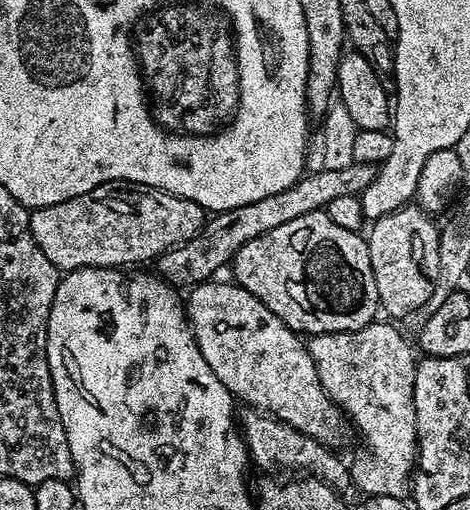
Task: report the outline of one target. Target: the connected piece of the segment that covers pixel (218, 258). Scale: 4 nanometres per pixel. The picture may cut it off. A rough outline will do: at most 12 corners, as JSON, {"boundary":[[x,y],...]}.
{"boundary":[[373,164],[308,171],[281,194],[214,213],[158,257],[175,286],[210,281],[253,238],[359,196]]}

